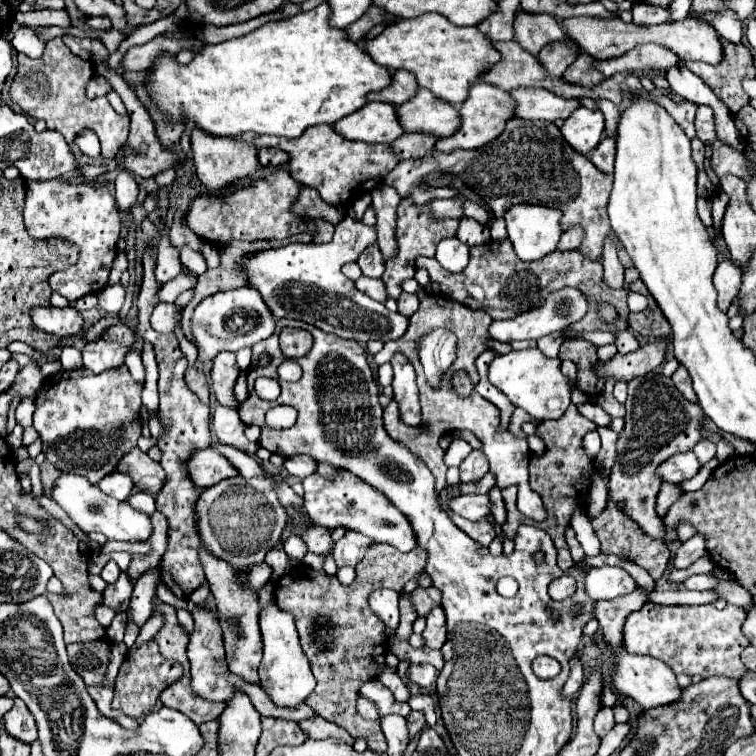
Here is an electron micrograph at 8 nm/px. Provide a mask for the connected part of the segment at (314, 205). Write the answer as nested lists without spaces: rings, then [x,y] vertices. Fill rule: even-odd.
[[[309,186],[301,188],[301,194],[297,198],[297,206],[293,206],[293,210],[295,210],[295,214],[303,214],[305,218],[323,218],[323,220],[329,220],[331,224],[337,224],[345,218],[345,208],[327,204],[317,194],[317,190],[313,190]]]

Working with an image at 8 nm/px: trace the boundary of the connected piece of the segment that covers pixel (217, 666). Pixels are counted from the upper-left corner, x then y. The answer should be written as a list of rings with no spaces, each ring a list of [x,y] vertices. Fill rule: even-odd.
[[[159,582],[157,586],[157,596],[161,602],[171,602],[171,606],[175,608],[185,608],[193,620],[195,620],[195,628],[191,632],[191,640],[189,640],[189,646],[187,646],[187,656],[189,656],[189,662],[191,662],[191,686],[193,690],[205,698],[205,700],[211,700],[211,702],[227,702],[233,698],[233,694],[237,690],[241,690],[243,694],[247,694],[251,698],[251,704],[255,706],[255,710],[261,714],[261,716],[273,716],[273,718],[285,718],[285,720],[303,720],[303,718],[313,718],[315,714],[311,712],[311,708],[307,704],[301,704],[301,706],[293,706],[293,708],[283,708],[283,706],[275,706],[273,700],[265,694],[265,690],[261,690],[261,686],[257,684],[249,684],[245,682],[241,676],[229,672],[227,668],[227,660],[225,660],[225,650],[223,650],[223,636],[221,636],[221,626],[219,626],[219,620],[215,616],[215,612],[211,610],[205,610],[203,606],[199,604],[193,604],[189,598],[183,598],[183,600],[177,600],[175,594],[171,594],[171,590]]]

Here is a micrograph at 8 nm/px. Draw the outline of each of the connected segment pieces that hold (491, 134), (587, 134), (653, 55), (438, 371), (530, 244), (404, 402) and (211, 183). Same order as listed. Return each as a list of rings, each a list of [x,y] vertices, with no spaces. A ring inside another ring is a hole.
[[[477,82],[471,86],[469,90],[469,98],[465,100],[463,108],[461,108],[461,130],[449,138],[441,138],[437,142],[437,150],[441,152],[455,152],[455,150],[477,150],[481,146],[485,146],[487,142],[495,140],[503,130],[507,120],[513,118],[515,114],[515,106],[517,102],[513,100],[513,96],[493,84],[485,84],[485,82]]]
[[[581,106],[565,120],[561,134],[569,142],[569,146],[573,146],[575,152],[589,154],[601,142],[603,128],[605,128],[603,114],[599,110],[593,112]]]
[[[645,44],[645,46],[633,48],[631,52],[619,56],[619,58],[609,58],[605,62],[599,62],[597,70],[603,70],[603,76],[611,76],[615,72],[627,72],[627,70],[637,70],[637,68],[647,68],[647,66],[669,70],[677,62],[679,62],[679,58],[671,50],[667,50],[663,46]]]
[[[435,328],[417,342],[417,354],[423,364],[427,384],[437,390],[457,358],[457,336],[447,328]]]
[[[511,206],[503,218],[507,222],[507,236],[517,258],[531,262],[551,254],[563,234],[561,216],[561,210],[547,206]]]
[[[395,354],[393,360],[393,400],[399,404],[399,416],[405,426],[419,426],[421,424],[421,406],[419,406],[419,392],[415,382],[415,370],[407,362],[403,354]]]
[[[193,128],[193,132],[191,132],[191,156],[193,156],[197,178],[201,180],[201,184],[205,184],[213,192],[223,190],[227,184],[231,184],[239,178],[253,176],[259,168],[257,148],[253,146],[253,142],[239,142],[233,138],[211,136],[201,128]]]

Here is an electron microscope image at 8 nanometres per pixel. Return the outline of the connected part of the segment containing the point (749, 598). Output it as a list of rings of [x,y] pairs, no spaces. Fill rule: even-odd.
[[[721,580],[721,586],[717,586],[717,590],[729,604],[737,604],[741,608],[749,608],[753,606],[753,594],[747,592],[743,586],[729,582],[729,580]]]

